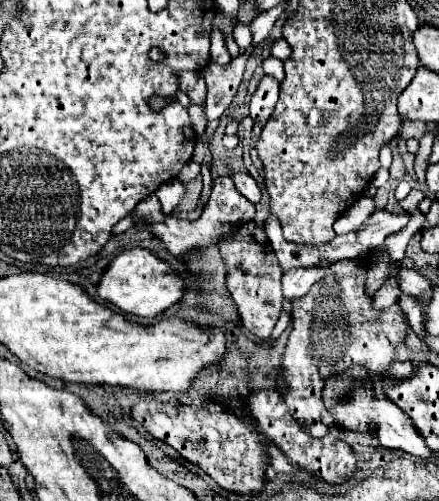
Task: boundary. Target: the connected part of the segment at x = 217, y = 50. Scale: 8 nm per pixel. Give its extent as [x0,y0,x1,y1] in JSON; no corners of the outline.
[211,29,231,63]

